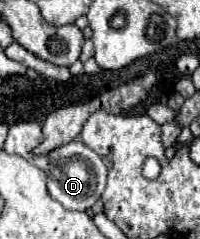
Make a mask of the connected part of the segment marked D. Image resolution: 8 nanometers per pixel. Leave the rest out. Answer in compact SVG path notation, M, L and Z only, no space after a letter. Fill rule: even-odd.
M73 140L65 146L59 146L55 152L49 152L45 156L45 162L35 162L35 166L47 172L47 190L49 190L51 198L55 198L67 210L81 210L81 212L91 210L93 204L103 194L105 180L107 180L107 166L101 160L101 156L97 152L93 152L91 148L87 148L81 140ZM69 158L79 158L81 164L69 166L67 164Z

